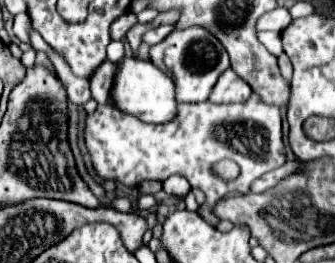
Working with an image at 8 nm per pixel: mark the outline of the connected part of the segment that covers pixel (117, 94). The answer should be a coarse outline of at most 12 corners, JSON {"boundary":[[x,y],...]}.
{"boundary":[[149,60],[117,64],[111,104],[163,124],[175,84]]}

